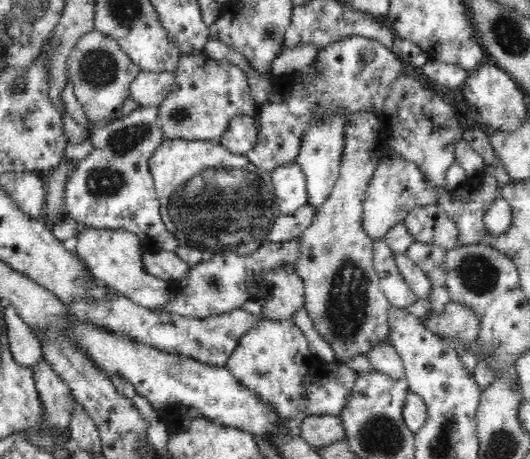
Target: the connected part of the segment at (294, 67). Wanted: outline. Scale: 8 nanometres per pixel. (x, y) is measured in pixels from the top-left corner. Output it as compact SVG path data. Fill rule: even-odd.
M305 43L303 46L297 45L290 49L283 49L279 56L273 60L272 74L281 76L309 67L317 56L318 50L315 45Z

